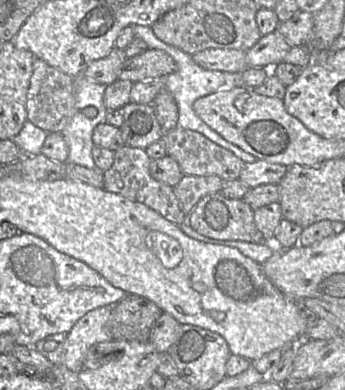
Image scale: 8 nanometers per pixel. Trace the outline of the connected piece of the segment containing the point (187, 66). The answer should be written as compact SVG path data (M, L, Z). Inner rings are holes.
M132 25L130 27L133 30L134 36L142 39L147 44L148 49L162 50L166 52L169 56L171 56L176 63L176 71L164 76L162 80L165 85L165 89L173 96L178 108L177 127L199 132L215 144L231 151L235 156L237 156L245 163L256 162L258 159L255 156L243 151L236 145L225 140L222 136L212 130L205 122L203 122L193 110L193 103L198 98L218 91L229 90L235 87L243 86L242 72L232 73L204 69L193 61L190 54L183 52L178 48L170 46L158 39L154 35L151 27L141 25Z

